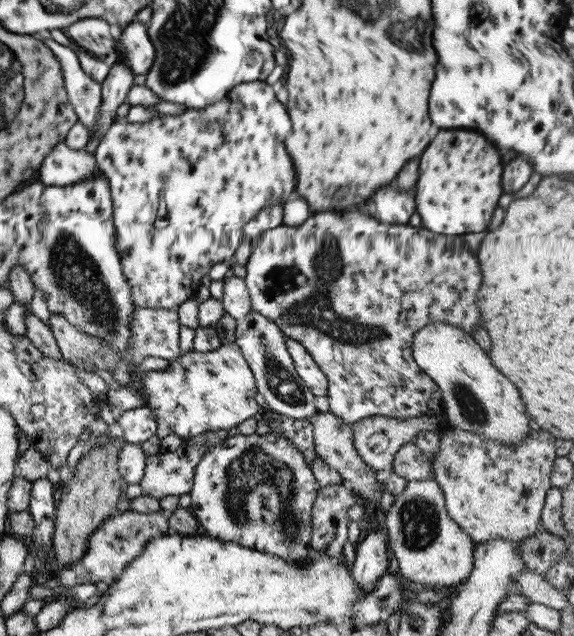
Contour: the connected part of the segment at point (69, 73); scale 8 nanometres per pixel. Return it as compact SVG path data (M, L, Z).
M45 34L35 38L51 49L54 59L59 63L67 101L75 112L76 121L87 128L88 137L93 136L97 130L95 129L97 108L101 102L99 83L81 70L73 48L60 45Z

